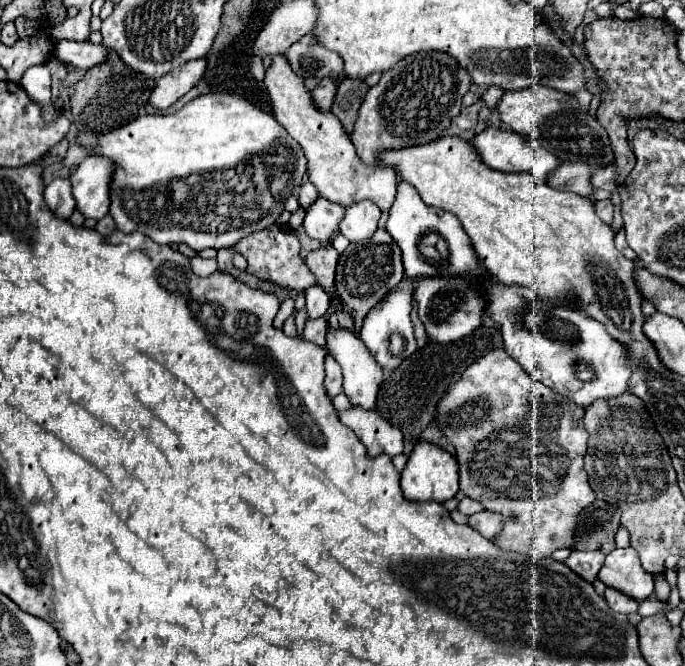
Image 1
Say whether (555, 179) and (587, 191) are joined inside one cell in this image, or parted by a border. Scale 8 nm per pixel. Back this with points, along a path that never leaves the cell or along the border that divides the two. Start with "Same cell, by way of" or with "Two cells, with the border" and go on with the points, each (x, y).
Same cell, by way of (583, 172)

